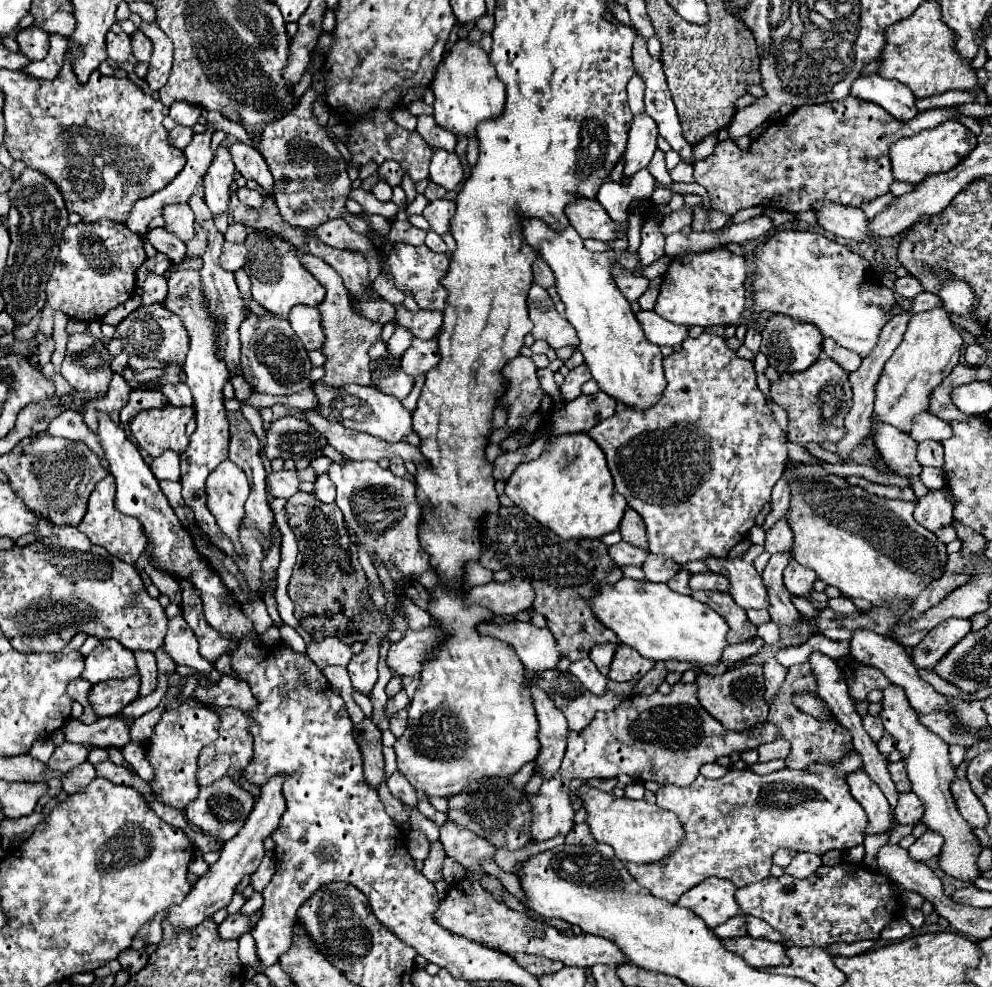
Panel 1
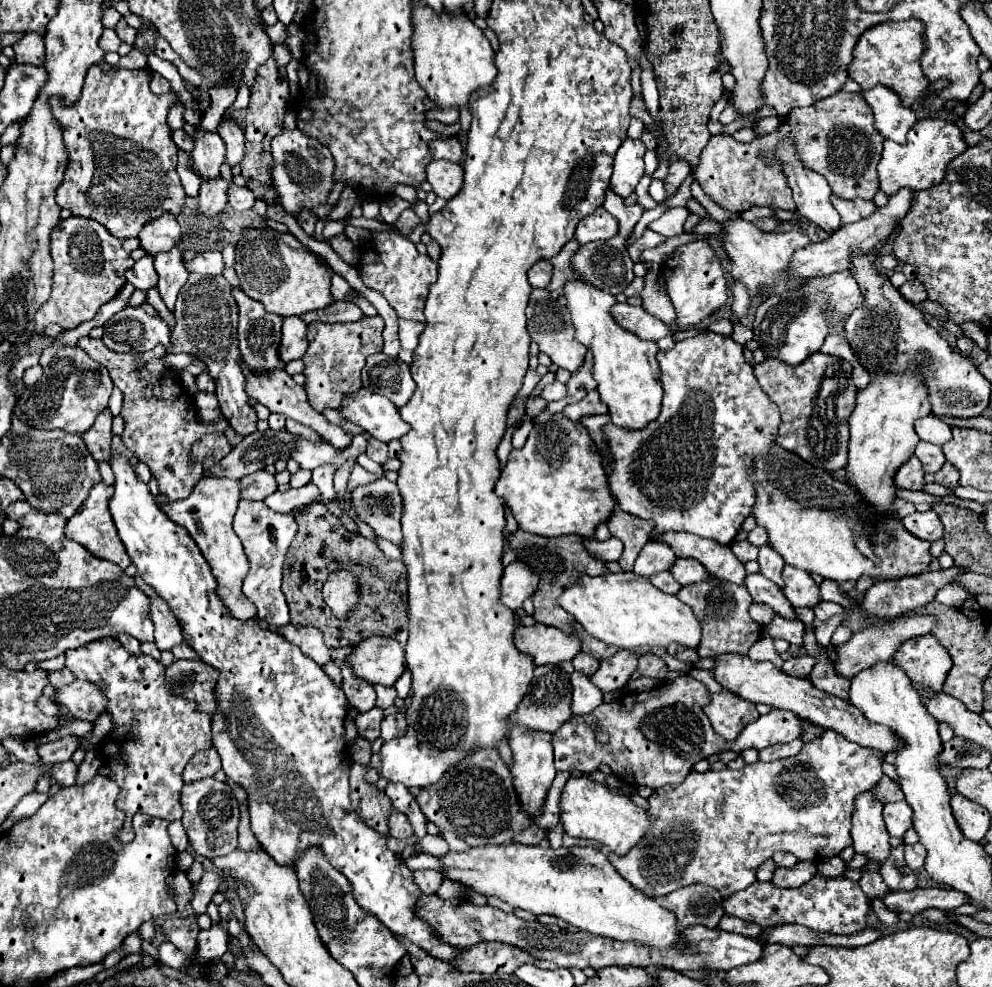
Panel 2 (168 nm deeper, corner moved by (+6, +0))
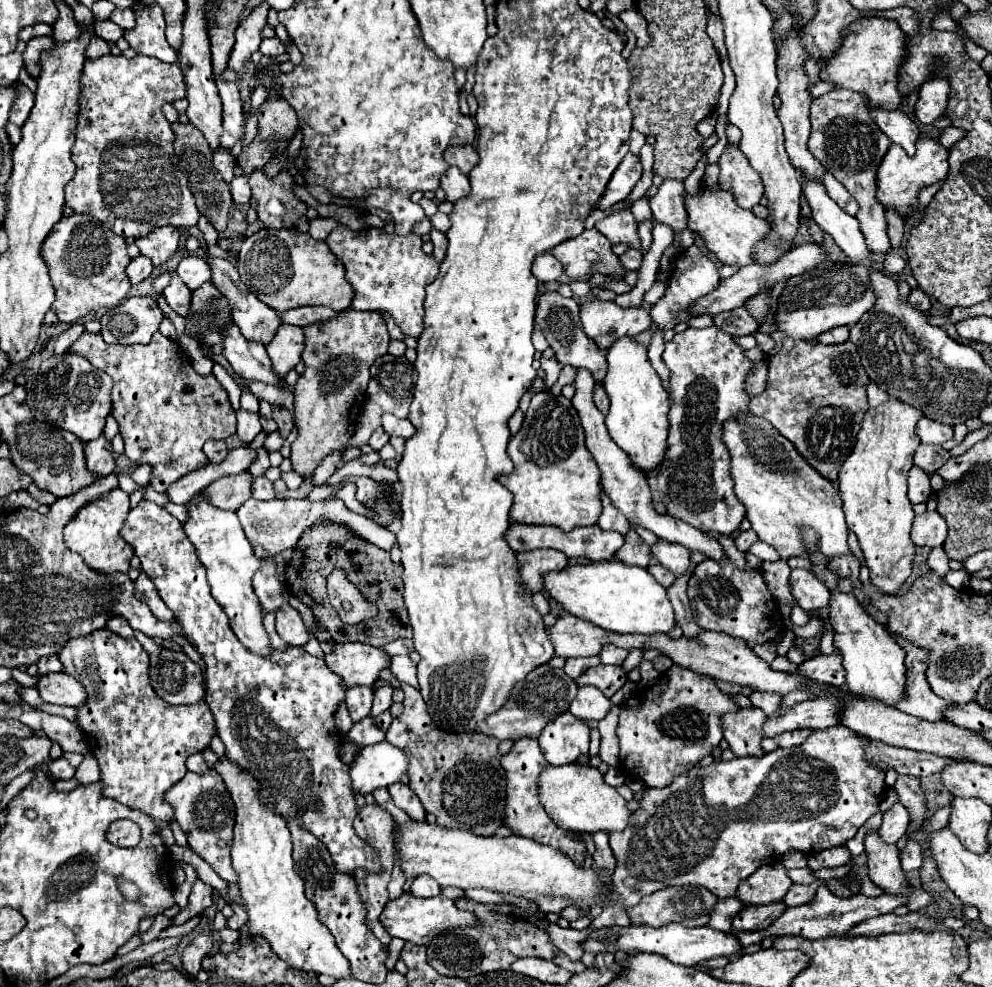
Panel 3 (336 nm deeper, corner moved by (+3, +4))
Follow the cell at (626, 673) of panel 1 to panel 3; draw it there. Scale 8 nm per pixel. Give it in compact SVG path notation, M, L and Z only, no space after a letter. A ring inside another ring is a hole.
M598 665L598 667L584 671L576 679L578 687L582 685L598 687L606 697L612 697L624 683L626 683L626 673L618 665Z

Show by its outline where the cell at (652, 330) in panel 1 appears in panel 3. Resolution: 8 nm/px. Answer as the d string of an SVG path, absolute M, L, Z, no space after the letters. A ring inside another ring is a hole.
M592 299L580 305L580 321L583 331L602 349L610 347L614 339L624 335L636 337L652 325L650 315L642 307L622 309L612 301Z

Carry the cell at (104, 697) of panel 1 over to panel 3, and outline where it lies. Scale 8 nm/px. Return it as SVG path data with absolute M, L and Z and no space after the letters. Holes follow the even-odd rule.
M50 673L40 675L36 689L44 703L56 703L56 705L70 705L78 707L86 701L86 691L82 683L66 673Z

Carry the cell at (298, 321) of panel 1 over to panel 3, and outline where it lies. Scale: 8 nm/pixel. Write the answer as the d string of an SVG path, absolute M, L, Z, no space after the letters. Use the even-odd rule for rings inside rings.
M282 325L278 327L274 339L270 345L266 345L266 351L272 361L272 371L284 379L290 369L294 369L300 361L304 349L304 331L294 325Z

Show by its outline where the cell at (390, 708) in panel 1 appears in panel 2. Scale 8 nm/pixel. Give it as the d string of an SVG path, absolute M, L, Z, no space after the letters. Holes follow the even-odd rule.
M373 707L371 711L359 713L355 717L355 725L357 725L359 735L369 739L369 741L375 741L379 737L379 725L381 725L381 721L383 721L383 709L381 707Z

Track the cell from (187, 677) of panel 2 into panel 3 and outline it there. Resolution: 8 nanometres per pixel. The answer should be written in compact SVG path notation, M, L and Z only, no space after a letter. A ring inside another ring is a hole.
M166 647L158 655L150 655L150 685L168 703L192 705L204 695L200 667L184 653Z

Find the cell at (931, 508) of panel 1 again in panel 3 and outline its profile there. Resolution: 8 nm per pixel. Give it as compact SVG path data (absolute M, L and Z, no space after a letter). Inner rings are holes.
M926 511L922 515L916 515L914 525L912 525L912 541L916 545L926 545L926 547L940 547L946 539L946 521L938 511Z

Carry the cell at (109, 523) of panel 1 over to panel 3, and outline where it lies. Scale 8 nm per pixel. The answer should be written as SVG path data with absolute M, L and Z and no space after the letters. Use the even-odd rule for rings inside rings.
M114 489L108 495L98 497L92 503L86 503L82 509L78 509L78 513L68 521L68 525L64 527L64 543L70 551L76 551L78 555L82 555L84 563L98 571L98 573L128 573L130 569L130 559L134 555L132 547L120 537L120 529L126 521L126 515L130 511L130 501L128 501L128 493L124 493L122 489Z

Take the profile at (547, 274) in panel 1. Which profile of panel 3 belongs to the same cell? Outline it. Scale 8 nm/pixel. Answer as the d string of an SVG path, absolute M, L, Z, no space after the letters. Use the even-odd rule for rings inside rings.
M542 253L534 259L532 273L540 283L546 283L546 281L556 281L564 271L562 271L562 263L558 263L558 259L554 259L554 255Z

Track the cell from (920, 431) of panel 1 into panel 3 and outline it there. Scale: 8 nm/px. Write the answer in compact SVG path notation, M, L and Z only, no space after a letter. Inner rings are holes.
M920 419L916 425L916 433L922 443L932 443L932 445L944 445L954 437L954 431L950 425L932 421L932 419Z

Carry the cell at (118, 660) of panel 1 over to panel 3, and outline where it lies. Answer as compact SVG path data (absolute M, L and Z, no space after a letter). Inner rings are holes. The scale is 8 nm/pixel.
M108 629L92 631L86 637L70 639L58 653L64 673L76 677L86 687L86 703L76 707L76 723L86 733L90 749L100 767L100 781L106 783L104 795L118 803L144 811L146 815L162 821L174 817L174 809L164 801L164 793L186 775L186 759L210 745L214 717L206 701L194 705L170 705L160 699L148 679L148 653L136 639L122 639Z

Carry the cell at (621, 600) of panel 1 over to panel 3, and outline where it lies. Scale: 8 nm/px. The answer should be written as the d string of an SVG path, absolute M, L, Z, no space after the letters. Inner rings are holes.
M598 561L588 565L572 565L562 571L542 575L544 593L554 599L566 613L586 619L602 629L616 633L670 633L676 625L666 589L652 575L622 561Z

